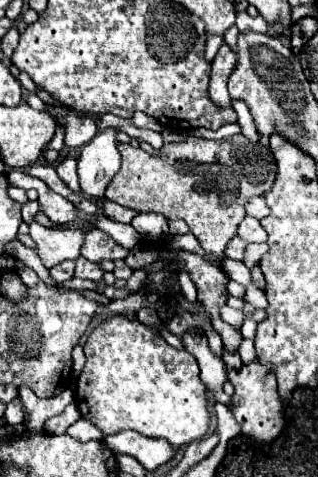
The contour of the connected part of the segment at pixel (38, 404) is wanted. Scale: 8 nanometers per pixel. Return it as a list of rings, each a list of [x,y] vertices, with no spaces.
[[[19,387],[19,397],[25,401],[25,409],[29,409],[29,425],[25,425],[23,437],[31,437],[31,433],[43,433],[45,421],[61,413],[73,401],[73,391],[63,391],[51,399],[39,399],[31,389]]]

